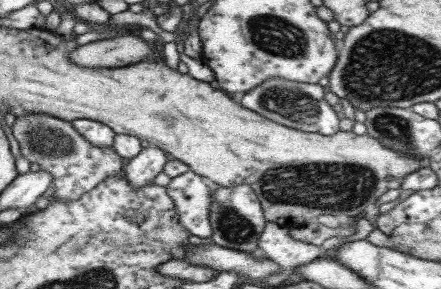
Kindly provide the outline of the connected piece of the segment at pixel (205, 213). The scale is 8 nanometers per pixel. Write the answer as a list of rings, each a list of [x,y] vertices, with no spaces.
[[[189,169],[174,177],[167,185],[177,215],[189,233],[199,238],[210,238],[213,227],[209,220],[209,210],[213,204],[213,190],[205,184],[205,178]]]

